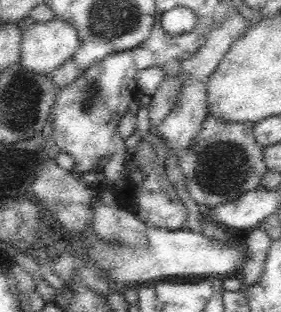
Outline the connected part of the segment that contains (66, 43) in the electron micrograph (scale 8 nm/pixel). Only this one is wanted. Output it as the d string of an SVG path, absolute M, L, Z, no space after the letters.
M57 18L35 22L22 33L19 62L25 69L49 77L79 46L77 30L70 23Z

